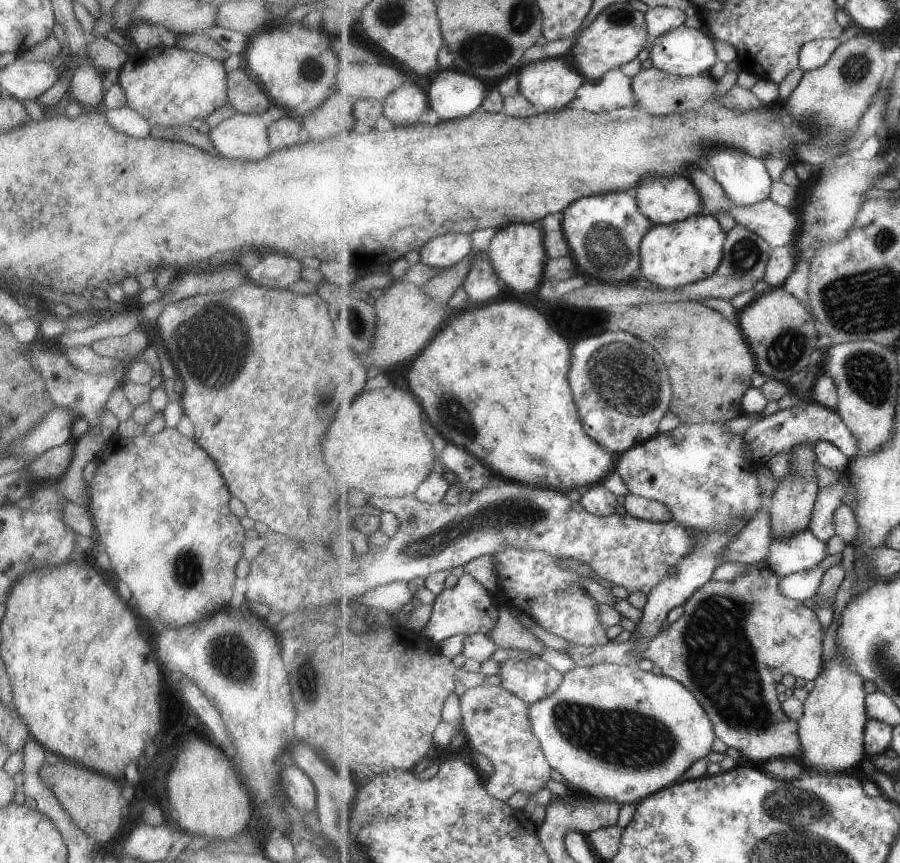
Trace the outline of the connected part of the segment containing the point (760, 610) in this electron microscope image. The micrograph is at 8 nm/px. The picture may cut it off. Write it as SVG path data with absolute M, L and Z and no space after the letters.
M749 564L745 566L745 573L740 574L730 581L715 581L713 580L707 582L705 586L699 588L694 592L694 595L683 605L685 612L683 616L670 623L666 630L653 638L653 640L641 640L635 636L630 636L629 639L621 644L617 642L610 642L609 644L603 644L603 646L583 646L583 645L573 645L567 648L567 655L572 658L577 666L597 666L597 664L620 664L636 666L637 662L641 662L643 658L648 658L654 664L661 668L663 674L668 677L681 682L681 684L686 684L687 688L691 689L691 692L695 693L695 698L702 702L702 705L706 708L707 714L711 717L715 727L715 734L718 738L724 742L727 747L732 746L738 750L741 754L741 759L743 762L748 762L750 764L764 764L767 760L773 760L773 758L781 757L798 757L805 756L805 750L803 750L803 744L801 744L801 738L799 738L799 722L791 720L785 710L783 710L783 703L779 700L779 692L777 692L777 686L779 682L783 680L785 674L792 674L798 679L807 680L817 680L817 676L823 672L823 642L825 642L826 627L819 620L819 616L812 608L808 608L803 604L803 601L798 601L795 599L787 598L781 594L779 590L779 582L781 582L781 576L773 571L768 565L764 564Z

